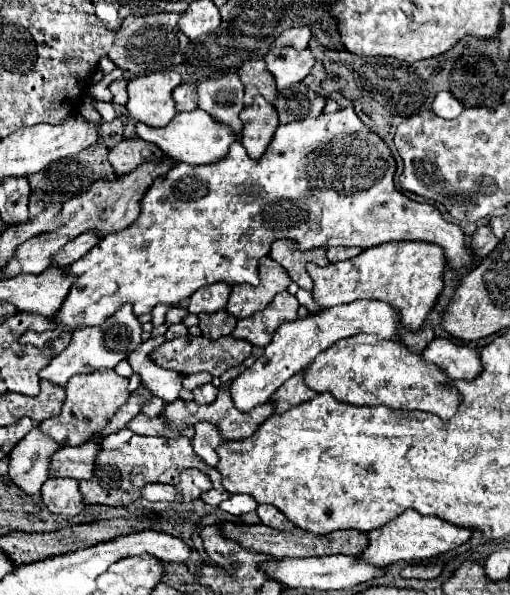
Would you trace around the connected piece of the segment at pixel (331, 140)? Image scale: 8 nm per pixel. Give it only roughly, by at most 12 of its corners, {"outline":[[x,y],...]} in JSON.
{"outline":[[353,107],[267,153],[175,163],[133,225],[69,267],[45,347],[217,281],[277,239],[389,241],[477,265],[459,225],[393,187]]}

